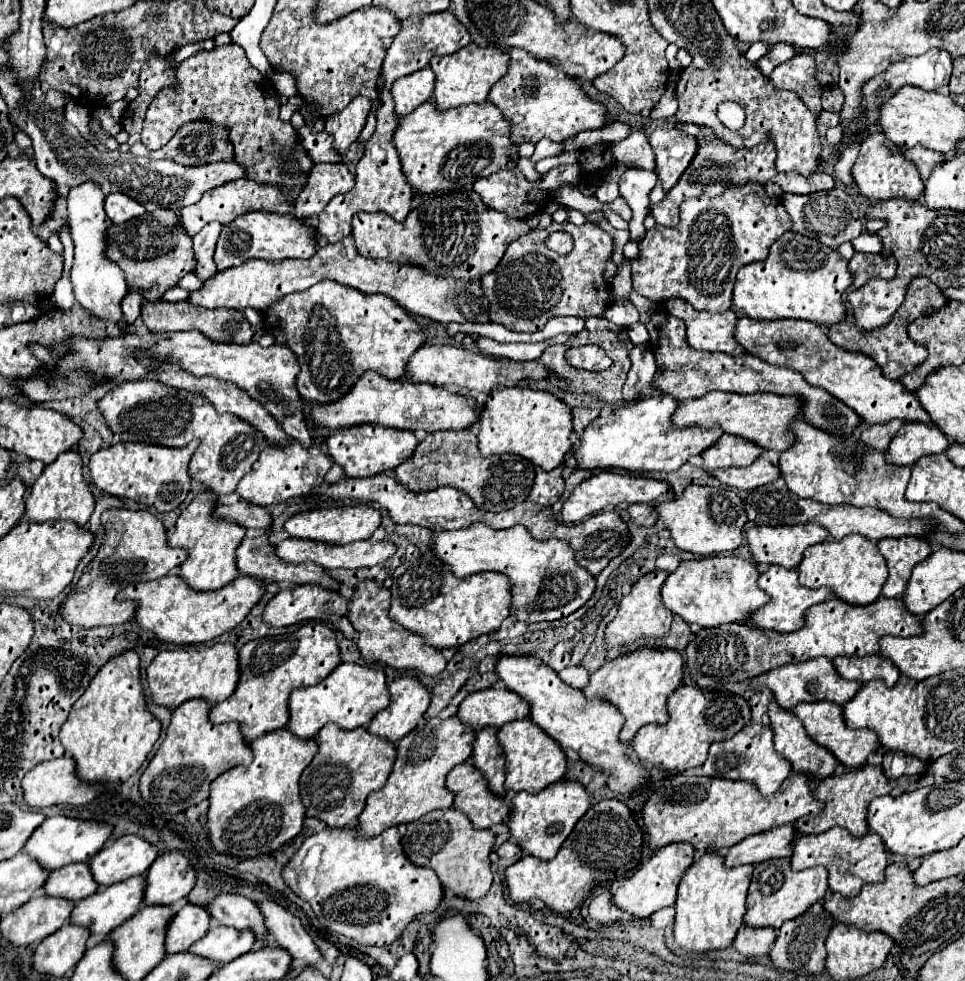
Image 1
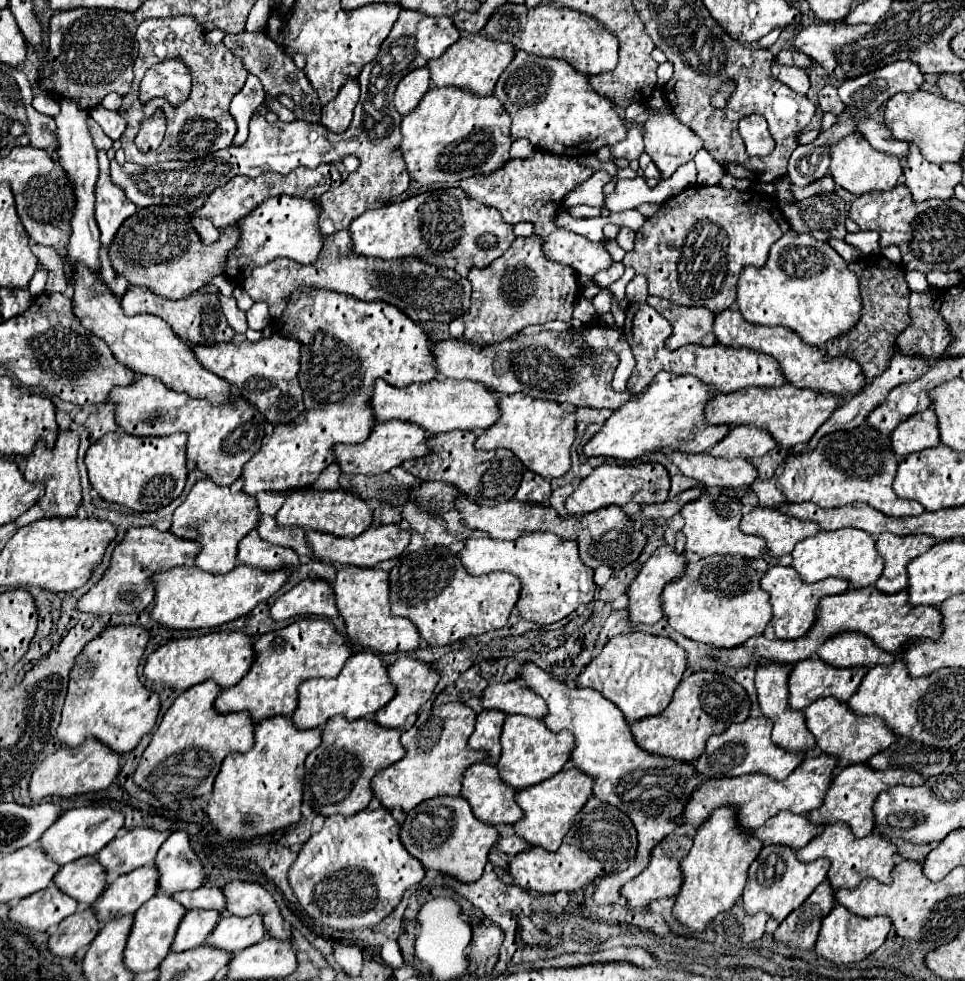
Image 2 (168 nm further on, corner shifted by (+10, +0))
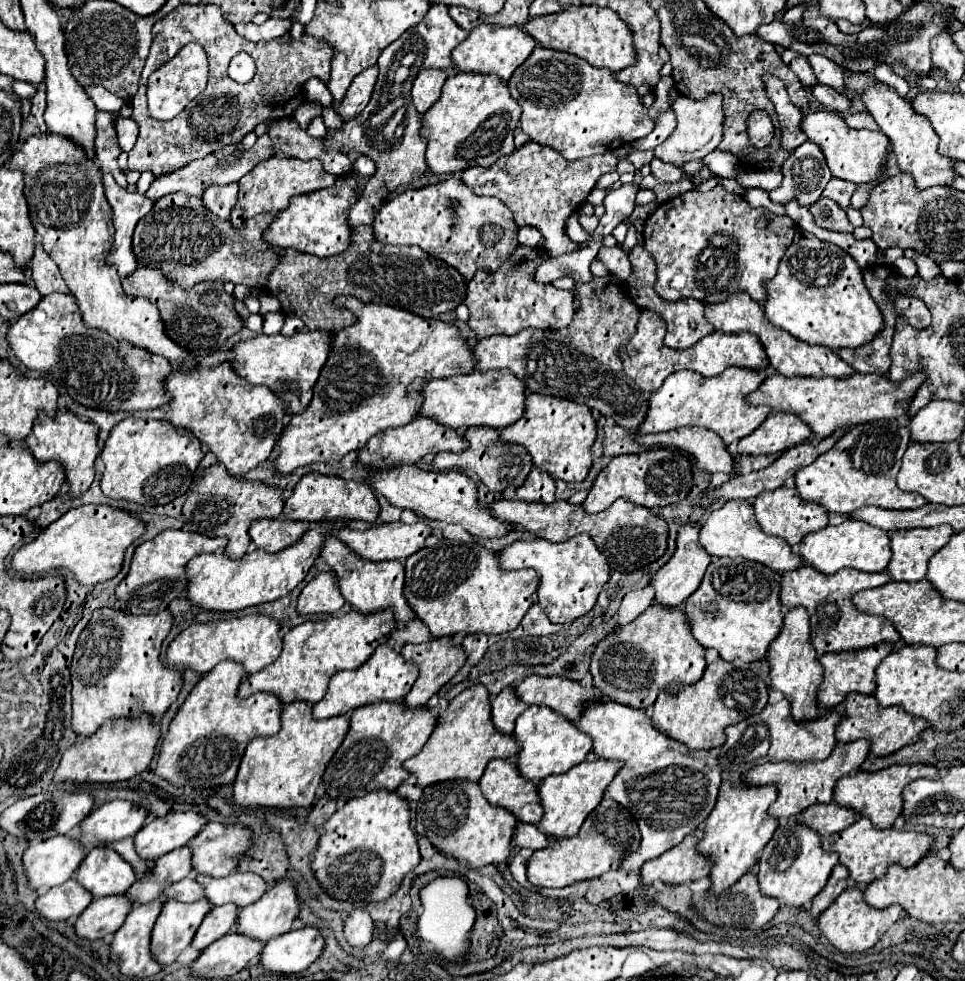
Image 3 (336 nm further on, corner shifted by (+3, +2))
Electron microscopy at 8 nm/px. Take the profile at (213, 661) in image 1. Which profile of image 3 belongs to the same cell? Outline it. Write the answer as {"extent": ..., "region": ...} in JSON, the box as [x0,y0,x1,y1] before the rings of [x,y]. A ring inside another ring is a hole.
{"extent":[167,615,281,675],"region":[[[251,615],[243,619],[223,619],[205,625],[189,625],[181,631],[167,649],[167,663],[171,667],[193,669],[197,675],[209,673],[221,661],[241,663],[247,675],[253,675],[271,665],[281,653],[279,621],[265,615]]]}

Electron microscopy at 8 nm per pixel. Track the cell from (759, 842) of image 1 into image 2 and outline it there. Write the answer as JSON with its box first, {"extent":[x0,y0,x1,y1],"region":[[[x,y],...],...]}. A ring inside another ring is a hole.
{"extent":[754,811,826,849],"region":[[[780,811],[778,815],[770,817],[758,831],[754,831],[754,837],[766,843],[780,843],[790,845],[792,849],[800,849],[806,843],[810,843],[818,833],[824,831],[826,825],[810,823],[806,815],[794,815],[790,811]]]}

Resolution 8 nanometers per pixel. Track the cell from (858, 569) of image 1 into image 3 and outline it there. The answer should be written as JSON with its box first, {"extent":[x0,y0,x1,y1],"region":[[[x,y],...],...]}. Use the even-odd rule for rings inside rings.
{"extent":[799,521,891,575],"region":[[[843,521],[841,525],[827,525],[821,531],[809,533],[799,543],[801,547],[801,559],[803,563],[811,565],[823,575],[835,575],[843,567],[853,567],[865,573],[881,573],[887,569],[891,561],[891,545],[889,545],[889,533],[883,529],[877,529],[865,521]]]}

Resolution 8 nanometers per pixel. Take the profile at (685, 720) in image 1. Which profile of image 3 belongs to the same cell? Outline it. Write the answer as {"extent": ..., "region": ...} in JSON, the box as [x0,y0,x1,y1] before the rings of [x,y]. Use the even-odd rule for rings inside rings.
{"extent":[651,659,767,751],"region":[[[719,659],[717,663],[707,665],[703,677],[687,687],[681,687],[675,695],[661,691],[661,697],[655,701],[651,723],[663,735],[685,743],[691,751],[709,751],[725,741],[723,729],[739,723],[767,705],[767,685],[757,677],[749,667],[735,665]]]}

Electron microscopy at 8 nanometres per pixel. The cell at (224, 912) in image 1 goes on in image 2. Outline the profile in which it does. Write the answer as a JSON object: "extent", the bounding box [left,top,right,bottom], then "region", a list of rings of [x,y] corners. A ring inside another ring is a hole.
{"extent":[172,887,224,913],"region":[[[198,887],[194,891],[178,891],[172,895],[186,909],[216,909],[224,913],[224,897],[216,887]]]}

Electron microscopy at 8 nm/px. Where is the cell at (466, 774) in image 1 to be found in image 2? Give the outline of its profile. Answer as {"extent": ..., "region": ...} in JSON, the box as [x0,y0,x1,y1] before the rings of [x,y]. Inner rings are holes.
{"extent":[460,761,524,825],"region":[[[484,761],[466,769],[460,793],[468,799],[474,815],[480,821],[498,825],[516,823],[524,817],[522,809],[514,801],[516,791],[500,779],[494,765]]]}

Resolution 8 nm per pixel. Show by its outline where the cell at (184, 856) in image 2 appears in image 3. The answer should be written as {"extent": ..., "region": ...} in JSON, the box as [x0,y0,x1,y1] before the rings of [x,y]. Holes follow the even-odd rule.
{"extent":[187,823,251,877],"region":[[[207,823],[197,837],[193,837],[187,847],[191,849],[191,867],[195,875],[209,875],[209,877],[227,877],[235,871],[243,851],[251,843],[251,831],[241,825],[225,827],[221,823]]]}

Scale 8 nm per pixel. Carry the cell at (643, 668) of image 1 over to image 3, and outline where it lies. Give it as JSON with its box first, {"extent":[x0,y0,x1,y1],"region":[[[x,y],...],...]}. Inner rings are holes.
{"extent":[591,605,705,709],"region":[[[651,605],[629,625],[613,631],[603,639],[591,657],[591,675],[595,687],[621,705],[635,709],[649,709],[663,689],[675,693],[683,685],[693,685],[705,671],[703,647],[693,639],[681,609],[667,609]],[[625,653],[637,657],[627,659]]]}

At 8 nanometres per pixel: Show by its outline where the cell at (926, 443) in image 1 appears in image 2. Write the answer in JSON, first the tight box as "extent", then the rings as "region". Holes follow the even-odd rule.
{"extent":[892,409,940,455],"region":[[[934,409],[916,413],[914,417],[902,421],[892,433],[892,449],[896,455],[910,455],[940,443],[938,417]]]}

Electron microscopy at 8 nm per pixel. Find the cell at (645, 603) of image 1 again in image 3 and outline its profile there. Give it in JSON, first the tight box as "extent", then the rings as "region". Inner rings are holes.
{"extent":[651,525,711,607],"region":[[[683,525],[679,527],[679,535],[677,535],[677,547],[675,553],[671,555],[671,559],[651,577],[651,587],[655,589],[655,601],[653,603],[661,603],[663,607],[677,607],[681,605],[693,591],[697,591],[705,569],[711,561],[711,557],[707,555],[707,551],[699,545],[699,525],[691,527],[691,525]]]}

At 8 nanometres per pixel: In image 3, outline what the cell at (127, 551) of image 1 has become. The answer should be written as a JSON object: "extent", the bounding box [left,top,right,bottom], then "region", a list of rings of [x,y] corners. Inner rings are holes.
{"extent":[115,529,227,607],"region":[[[165,529],[157,537],[137,545],[131,559],[131,569],[127,577],[117,585],[115,595],[119,601],[155,601],[155,607],[169,605],[173,599],[179,599],[187,587],[185,565],[189,559],[201,553],[213,553],[227,545],[225,537],[205,537],[199,533],[187,533],[181,529]]]}

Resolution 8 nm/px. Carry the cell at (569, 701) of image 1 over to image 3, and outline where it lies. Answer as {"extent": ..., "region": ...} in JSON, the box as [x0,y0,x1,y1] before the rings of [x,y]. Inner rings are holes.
{"extent":[575,699,721,871],"region":[[[611,699],[587,703],[575,725],[593,739],[593,753],[599,759],[623,761],[621,771],[605,789],[605,797],[611,797],[629,809],[631,815],[639,815],[639,831],[643,839],[639,849],[621,863],[621,871],[639,871],[643,863],[681,843],[683,837],[695,831],[715,807],[721,785],[721,767],[715,751],[689,751],[683,743],[661,735],[643,709],[633,709]]]}

